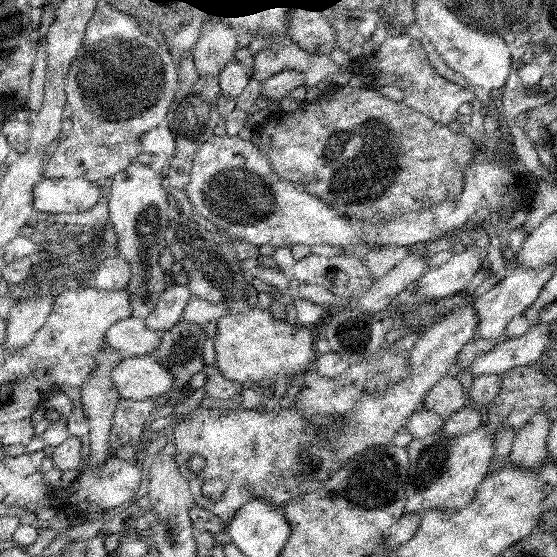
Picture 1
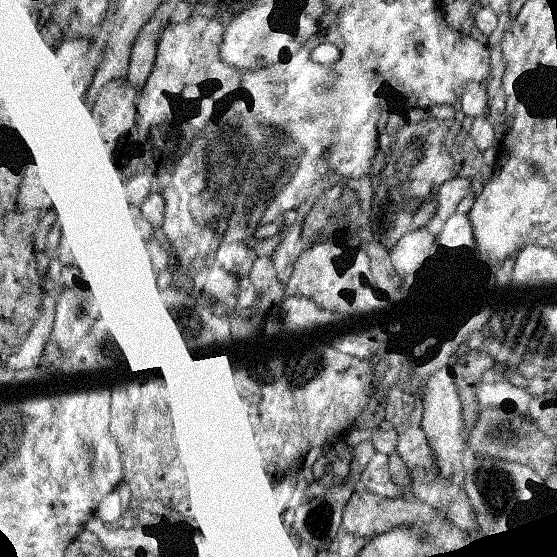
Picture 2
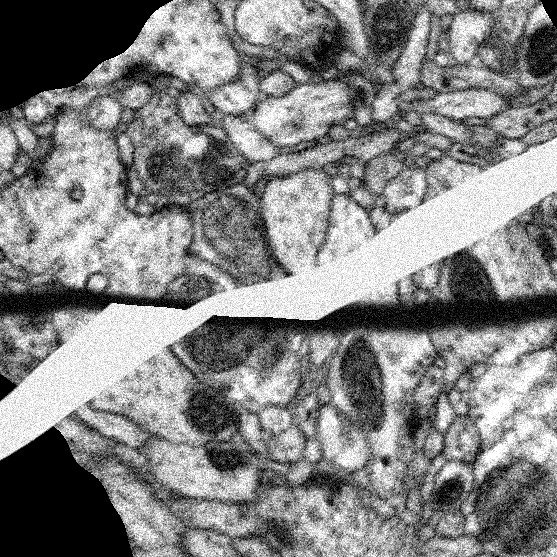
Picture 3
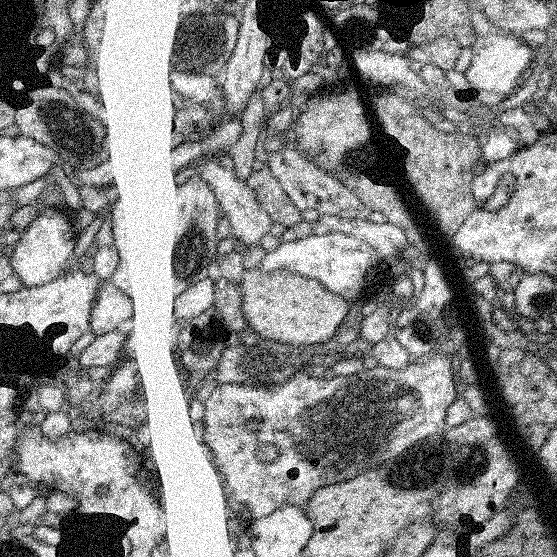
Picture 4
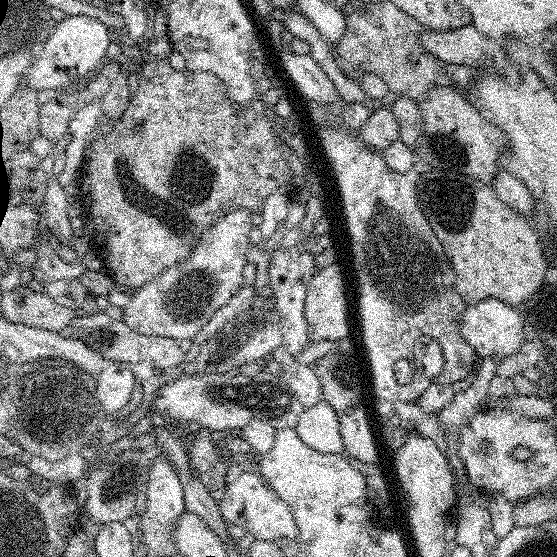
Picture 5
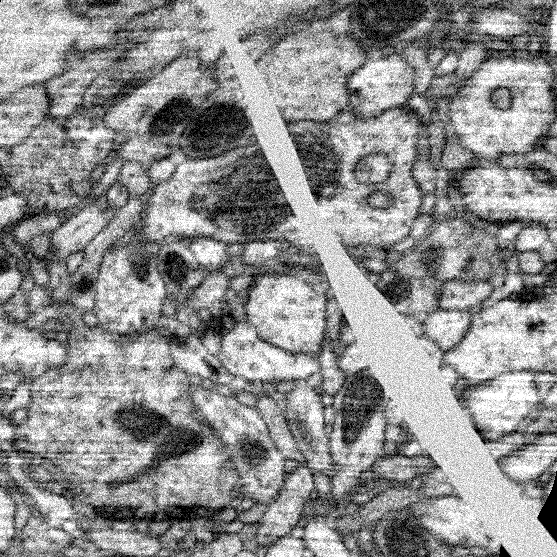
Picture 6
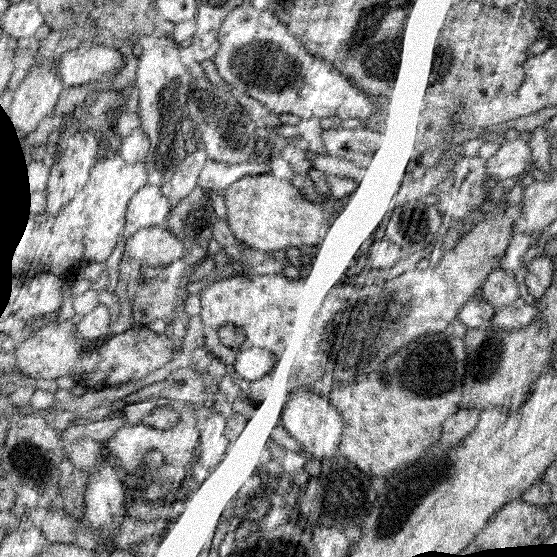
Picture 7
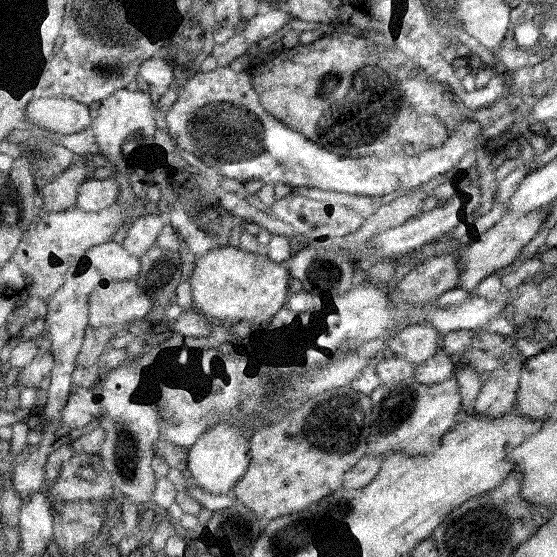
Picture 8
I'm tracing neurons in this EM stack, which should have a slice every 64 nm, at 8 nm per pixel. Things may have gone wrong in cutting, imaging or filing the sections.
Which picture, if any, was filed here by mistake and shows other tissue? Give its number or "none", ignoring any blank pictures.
none

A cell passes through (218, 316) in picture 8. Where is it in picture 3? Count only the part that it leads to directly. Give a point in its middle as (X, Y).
(295, 209)

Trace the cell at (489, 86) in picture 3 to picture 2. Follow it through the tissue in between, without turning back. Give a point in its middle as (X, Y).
(466, 371)

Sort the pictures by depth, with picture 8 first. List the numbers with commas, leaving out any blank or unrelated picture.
8, 1, 7, 5, 6, 4, 2, 3

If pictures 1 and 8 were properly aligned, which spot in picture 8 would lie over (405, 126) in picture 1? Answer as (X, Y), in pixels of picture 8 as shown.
(396, 75)

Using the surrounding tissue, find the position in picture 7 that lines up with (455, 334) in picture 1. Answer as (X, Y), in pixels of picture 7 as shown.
(508, 219)

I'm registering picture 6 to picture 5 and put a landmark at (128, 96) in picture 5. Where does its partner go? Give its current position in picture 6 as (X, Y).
(40, 467)

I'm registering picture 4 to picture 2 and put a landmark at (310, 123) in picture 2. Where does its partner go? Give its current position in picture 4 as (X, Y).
(271, 449)

